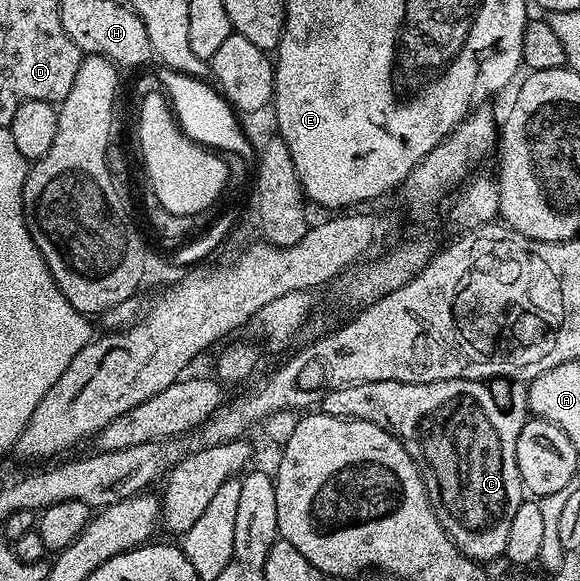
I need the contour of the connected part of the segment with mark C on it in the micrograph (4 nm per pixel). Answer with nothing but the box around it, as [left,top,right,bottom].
[321,378,529,564]

